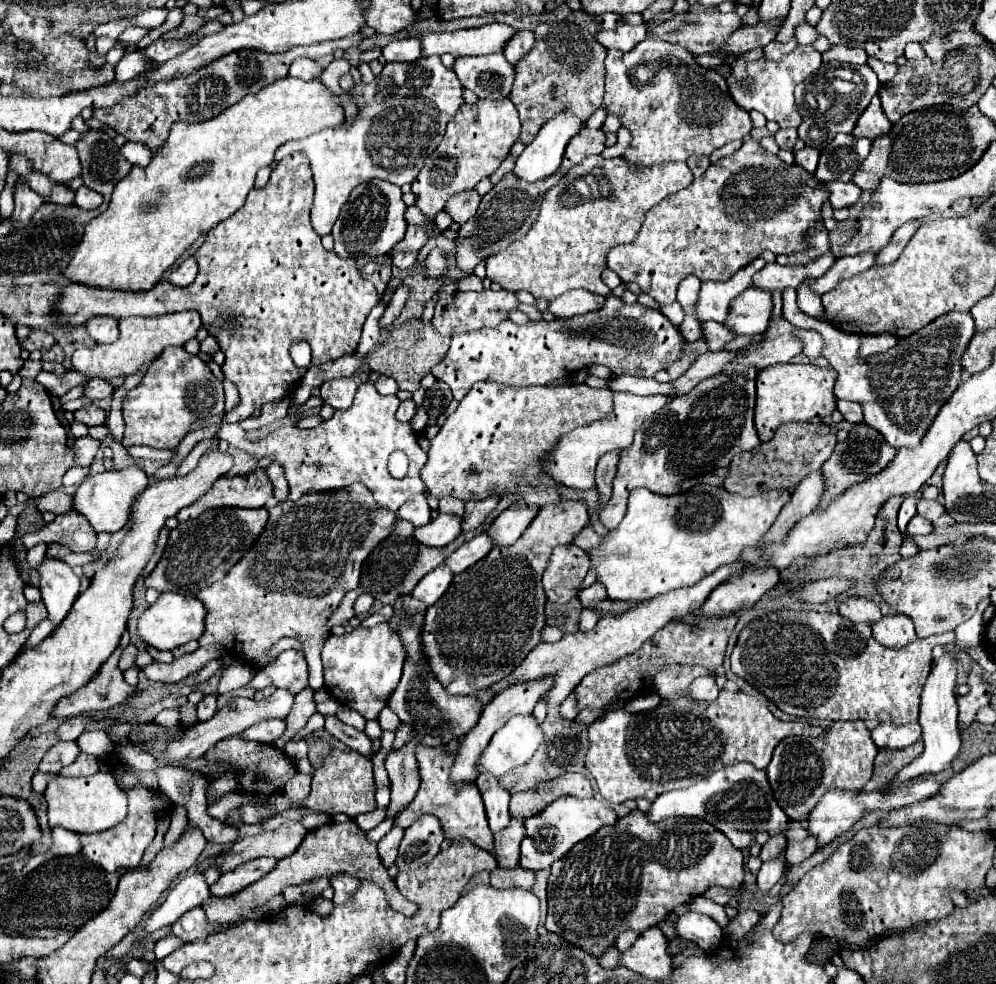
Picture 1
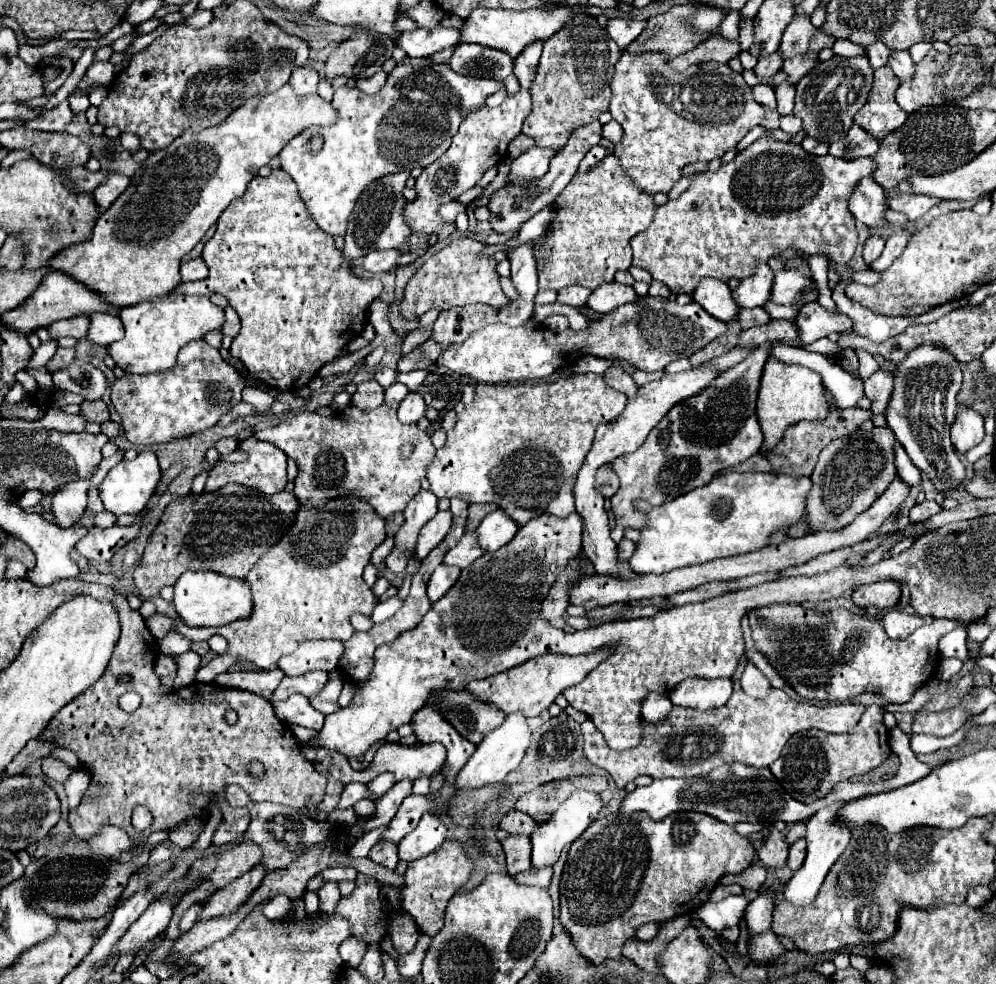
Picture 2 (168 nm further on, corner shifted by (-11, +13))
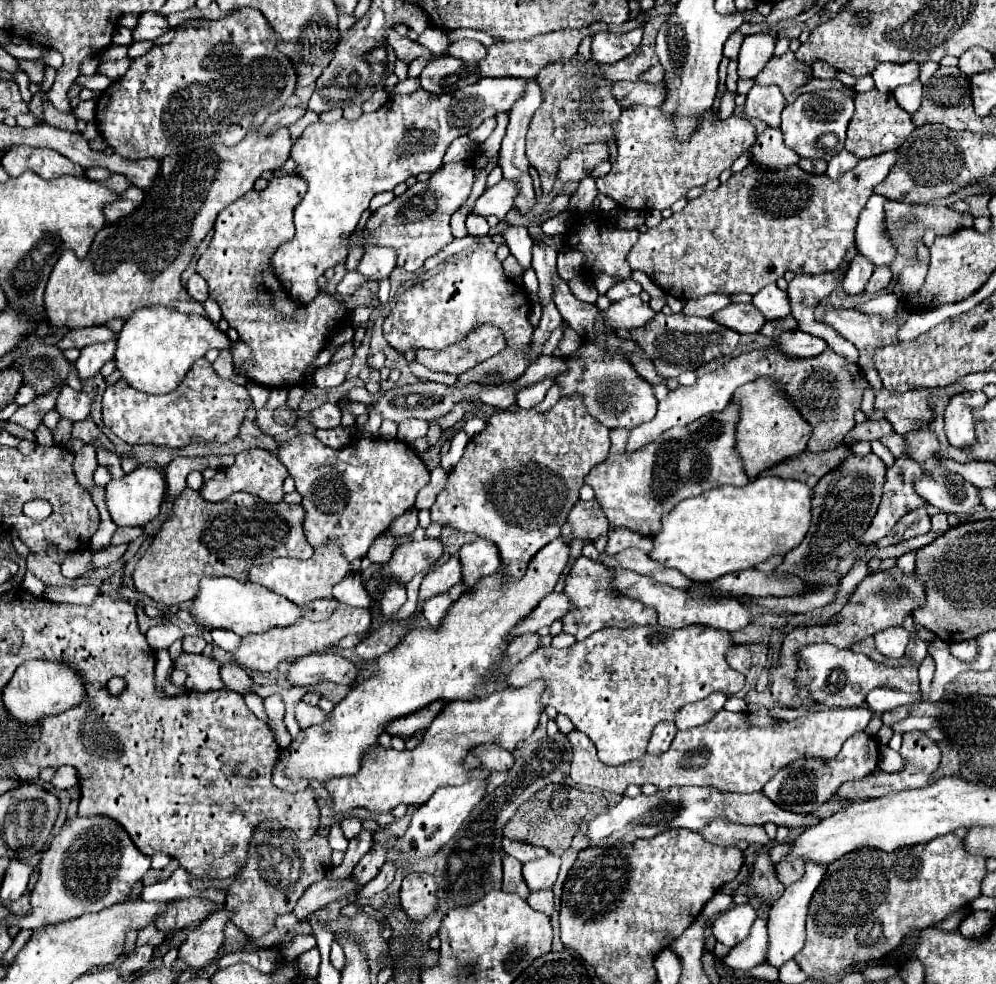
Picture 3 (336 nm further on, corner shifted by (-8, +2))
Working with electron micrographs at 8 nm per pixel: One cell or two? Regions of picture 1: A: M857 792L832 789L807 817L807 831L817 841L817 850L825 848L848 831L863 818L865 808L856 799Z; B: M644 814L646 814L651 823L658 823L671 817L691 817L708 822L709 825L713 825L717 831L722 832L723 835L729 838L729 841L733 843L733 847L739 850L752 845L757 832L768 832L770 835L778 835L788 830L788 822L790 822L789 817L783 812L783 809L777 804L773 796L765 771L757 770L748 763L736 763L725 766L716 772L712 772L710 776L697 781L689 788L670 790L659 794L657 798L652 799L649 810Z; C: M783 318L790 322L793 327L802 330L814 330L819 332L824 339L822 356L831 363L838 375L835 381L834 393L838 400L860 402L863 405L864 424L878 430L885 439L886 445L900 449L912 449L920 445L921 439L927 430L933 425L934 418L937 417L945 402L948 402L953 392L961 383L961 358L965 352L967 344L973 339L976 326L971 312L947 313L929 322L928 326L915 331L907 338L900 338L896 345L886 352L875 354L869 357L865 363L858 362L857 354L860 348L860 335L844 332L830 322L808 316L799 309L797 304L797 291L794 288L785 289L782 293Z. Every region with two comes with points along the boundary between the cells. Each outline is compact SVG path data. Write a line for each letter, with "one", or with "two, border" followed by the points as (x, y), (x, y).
A: one
B: one
C: one

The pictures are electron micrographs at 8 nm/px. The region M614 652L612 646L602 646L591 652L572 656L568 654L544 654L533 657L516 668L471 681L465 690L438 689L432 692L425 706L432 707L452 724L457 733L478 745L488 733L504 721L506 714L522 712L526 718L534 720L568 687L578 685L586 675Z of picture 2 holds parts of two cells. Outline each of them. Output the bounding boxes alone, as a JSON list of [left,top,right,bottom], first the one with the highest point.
[[465,646,612,720],[425,690,506,745]]

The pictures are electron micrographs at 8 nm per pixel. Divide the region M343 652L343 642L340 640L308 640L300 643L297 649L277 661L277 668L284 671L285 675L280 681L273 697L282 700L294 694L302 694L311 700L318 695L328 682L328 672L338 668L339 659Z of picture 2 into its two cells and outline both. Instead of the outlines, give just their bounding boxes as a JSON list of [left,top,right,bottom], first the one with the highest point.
[[277,640,343,676],[273,670,328,700]]

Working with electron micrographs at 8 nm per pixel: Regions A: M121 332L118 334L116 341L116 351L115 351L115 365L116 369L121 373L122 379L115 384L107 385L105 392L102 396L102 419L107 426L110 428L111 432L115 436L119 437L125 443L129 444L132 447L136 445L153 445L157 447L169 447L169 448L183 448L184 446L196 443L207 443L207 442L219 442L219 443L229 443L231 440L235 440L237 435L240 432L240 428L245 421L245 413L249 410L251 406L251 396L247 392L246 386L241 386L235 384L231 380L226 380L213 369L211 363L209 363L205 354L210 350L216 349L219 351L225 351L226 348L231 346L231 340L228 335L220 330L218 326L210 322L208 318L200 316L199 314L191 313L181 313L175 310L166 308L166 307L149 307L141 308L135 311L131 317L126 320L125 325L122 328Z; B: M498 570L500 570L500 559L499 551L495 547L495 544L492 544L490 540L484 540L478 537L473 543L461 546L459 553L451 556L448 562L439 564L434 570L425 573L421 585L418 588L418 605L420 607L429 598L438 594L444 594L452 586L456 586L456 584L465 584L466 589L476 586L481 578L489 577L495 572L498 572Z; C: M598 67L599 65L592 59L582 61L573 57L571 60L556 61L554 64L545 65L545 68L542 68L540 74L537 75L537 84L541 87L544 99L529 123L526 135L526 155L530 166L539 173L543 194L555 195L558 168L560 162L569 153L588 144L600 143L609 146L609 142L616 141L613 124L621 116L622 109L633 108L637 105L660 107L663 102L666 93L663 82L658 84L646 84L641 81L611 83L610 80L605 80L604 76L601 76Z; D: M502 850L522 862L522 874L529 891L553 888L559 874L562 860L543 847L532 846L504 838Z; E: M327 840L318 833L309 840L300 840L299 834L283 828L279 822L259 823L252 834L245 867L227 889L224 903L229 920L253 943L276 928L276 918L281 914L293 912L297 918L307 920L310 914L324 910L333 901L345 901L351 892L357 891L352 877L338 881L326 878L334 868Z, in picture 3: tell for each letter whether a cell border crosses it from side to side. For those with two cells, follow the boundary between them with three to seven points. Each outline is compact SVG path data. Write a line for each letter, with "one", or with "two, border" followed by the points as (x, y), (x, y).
A: two, border (203, 357), (192, 365), (175, 389), (165, 394), (147, 393), (122, 379)
B: two, border (457, 555), (460, 569), (462, 582)
C: two, border (612, 83), (609, 91), (622, 108)
D: two, border (549, 853), (535, 858), (522, 863)
E: two, border (326, 878), (314, 882), (300, 896), (292, 911)

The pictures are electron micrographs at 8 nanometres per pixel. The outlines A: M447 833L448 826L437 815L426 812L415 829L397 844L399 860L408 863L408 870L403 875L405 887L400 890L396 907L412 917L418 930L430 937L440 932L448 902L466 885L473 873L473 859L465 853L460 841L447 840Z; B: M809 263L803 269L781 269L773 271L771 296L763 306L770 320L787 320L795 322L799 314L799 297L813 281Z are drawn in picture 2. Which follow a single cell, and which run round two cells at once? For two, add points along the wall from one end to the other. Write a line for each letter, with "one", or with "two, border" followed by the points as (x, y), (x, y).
A: two, border (446, 839), (436, 850), (416, 860), (412, 860), (409, 864)
B: one

